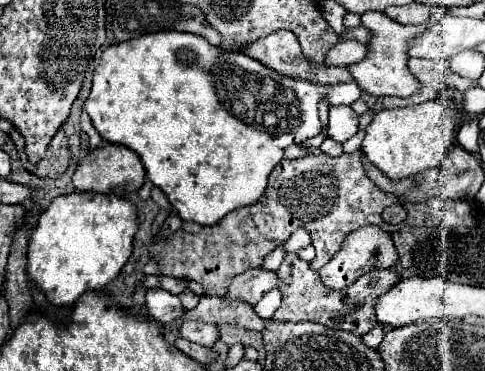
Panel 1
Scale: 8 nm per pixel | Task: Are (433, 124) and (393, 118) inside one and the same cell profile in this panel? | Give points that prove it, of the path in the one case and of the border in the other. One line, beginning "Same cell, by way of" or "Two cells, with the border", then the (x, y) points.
Same cell, by way of (419, 127)

